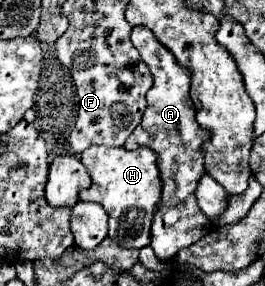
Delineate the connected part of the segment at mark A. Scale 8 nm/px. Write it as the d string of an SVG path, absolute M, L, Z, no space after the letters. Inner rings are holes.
M133 26L131 42L139 50L141 60L149 66L153 76L153 86L147 92L147 108L143 112L141 124L135 132L125 140L127 150L135 150L141 146L149 146L159 156L159 174L163 180L163 192L159 200L159 208L153 216L151 226L151 248L159 260L171 260L181 248L195 244L211 230L211 220L201 212L195 200L197 180L203 176L203 152L201 144L209 138L203 128L199 128L195 120L193 102L189 98L191 72L183 68L167 48L155 40L155 34L149 28Z

